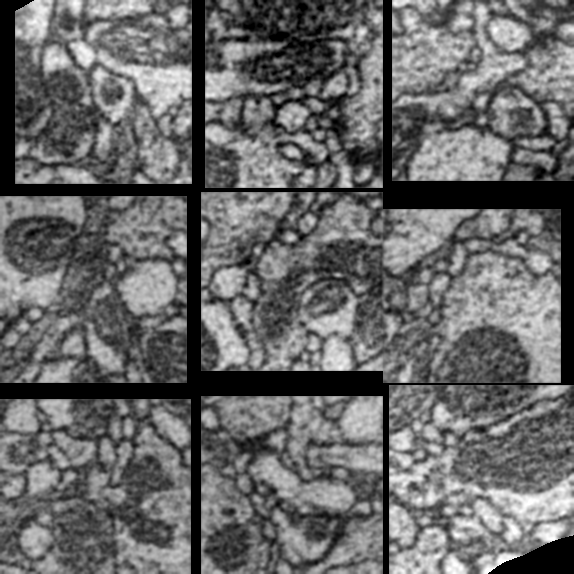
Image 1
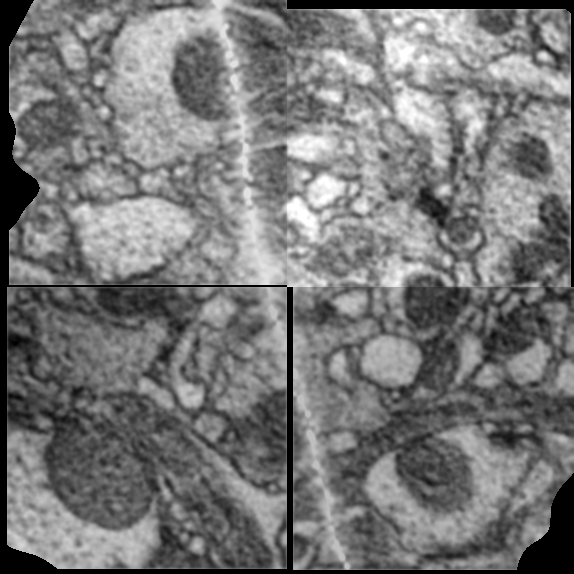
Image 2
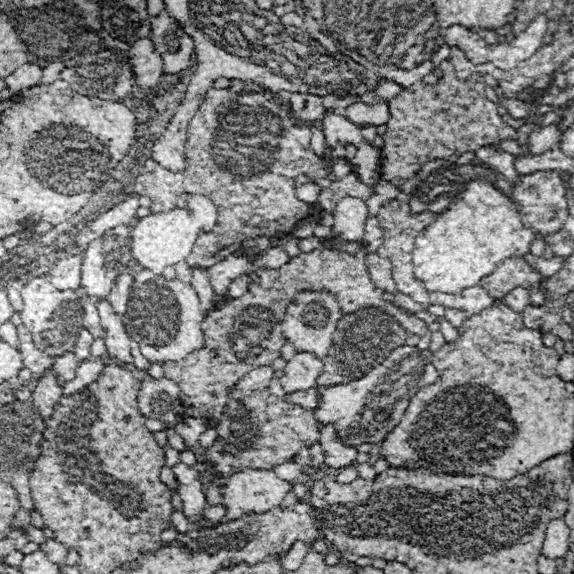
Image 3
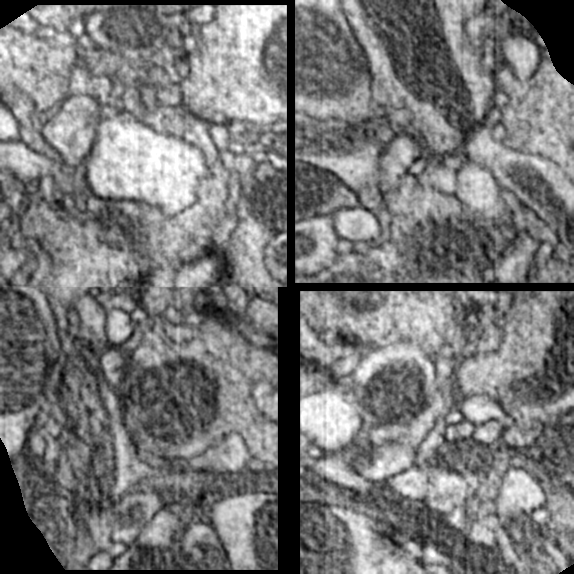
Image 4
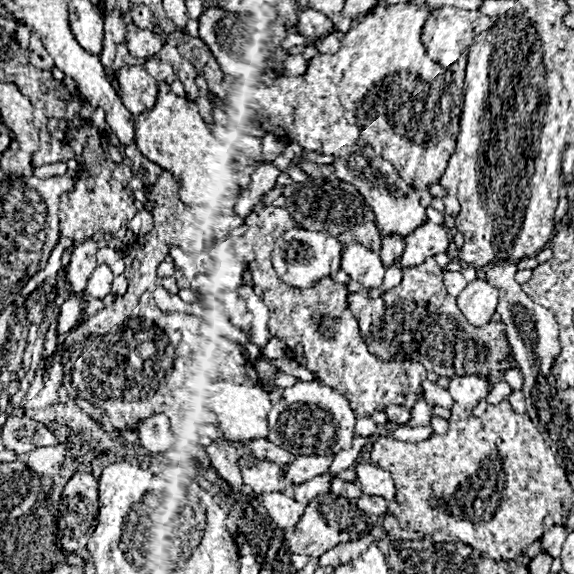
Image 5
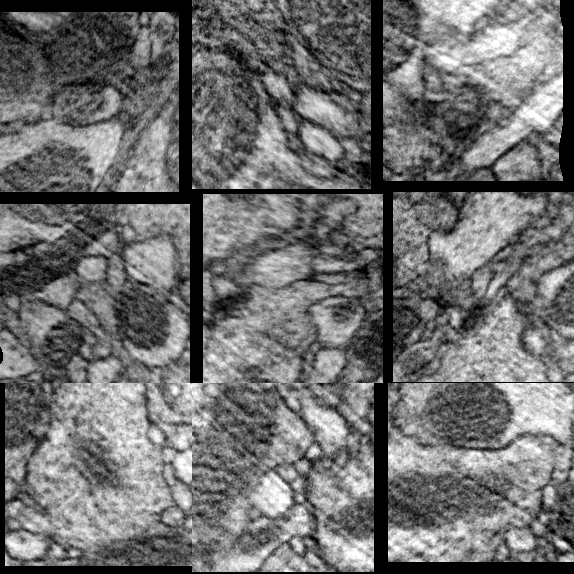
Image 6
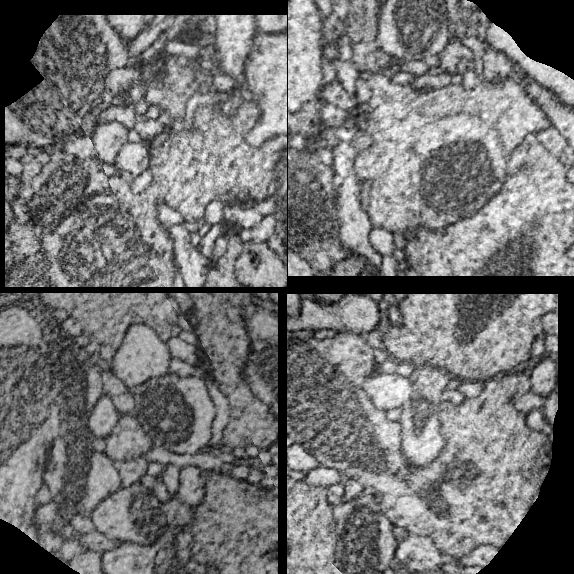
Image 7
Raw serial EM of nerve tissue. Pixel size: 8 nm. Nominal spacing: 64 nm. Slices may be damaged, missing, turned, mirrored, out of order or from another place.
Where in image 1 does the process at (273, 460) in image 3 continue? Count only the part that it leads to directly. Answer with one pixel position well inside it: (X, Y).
(308, 425)

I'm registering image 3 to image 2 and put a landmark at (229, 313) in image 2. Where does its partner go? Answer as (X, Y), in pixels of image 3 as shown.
(342, 218)

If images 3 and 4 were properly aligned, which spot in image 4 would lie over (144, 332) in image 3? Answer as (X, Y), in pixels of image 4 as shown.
(416, 386)

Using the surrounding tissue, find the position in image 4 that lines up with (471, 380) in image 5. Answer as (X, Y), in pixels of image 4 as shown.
(511, 260)

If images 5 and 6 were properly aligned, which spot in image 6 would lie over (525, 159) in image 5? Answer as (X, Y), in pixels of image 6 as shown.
(412, 516)

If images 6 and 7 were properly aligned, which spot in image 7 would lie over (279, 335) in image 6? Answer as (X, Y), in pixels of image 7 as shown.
(236, 314)

